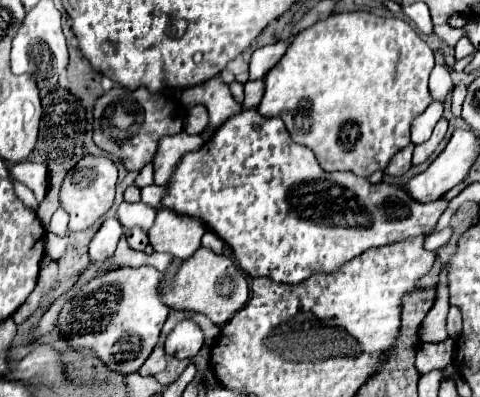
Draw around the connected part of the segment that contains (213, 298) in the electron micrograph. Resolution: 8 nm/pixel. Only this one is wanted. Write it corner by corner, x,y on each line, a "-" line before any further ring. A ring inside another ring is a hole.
199,248
187,258
173,278
171,288
165,290
163,302
173,310
189,310
205,314
213,324
225,324
237,310
245,306
249,298
249,286
243,272
227,256
217,256
207,248

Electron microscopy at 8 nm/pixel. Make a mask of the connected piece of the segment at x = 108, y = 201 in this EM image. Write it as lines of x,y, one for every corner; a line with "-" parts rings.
89,156
83,160
85,164
81,168
71,170
65,176
65,182
61,186
61,204
69,212
69,230
85,230
89,228
97,218
101,218
111,206
115,198
115,180
117,180
117,166
109,158
95,158

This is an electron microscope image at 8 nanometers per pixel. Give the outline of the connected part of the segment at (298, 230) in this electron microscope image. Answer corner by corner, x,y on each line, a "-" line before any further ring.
249,108
243,110
235,116
231,116
229,120
225,120
215,134
199,148
193,152
183,154
183,158
177,162
167,186
165,186
165,196
161,200
161,208
163,210
171,210
175,214
181,216
191,216
201,220
209,230
213,230
213,234
217,234
223,242
227,242
235,254
235,260
239,262
239,266
249,274
249,276
267,276
273,278
275,282
283,282
283,284
301,284
303,280
307,280
309,276
317,274
317,272
335,272
339,270
345,262
349,262
351,258
363,254
369,248
377,248
377,246
385,246
385,244
393,244
399,242
403,238
411,238
411,236
419,236
419,234
431,234
439,216
443,214
443,210
447,208
447,200
439,198
435,202
417,202
411,194
407,194
405,188
401,186
393,186
393,184
371,184
367,178
357,176
353,172
325,172
321,170
321,166
317,164
315,156
311,150
307,150
305,146
299,146
291,140
285,124
281,118
265,118
257,112
257,108

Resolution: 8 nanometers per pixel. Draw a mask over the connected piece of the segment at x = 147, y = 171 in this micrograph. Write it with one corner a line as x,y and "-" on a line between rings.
145,164
143,170
139,172
137,180
135,180
135,186
143,188
143,186
149,186
153,182
153,164

